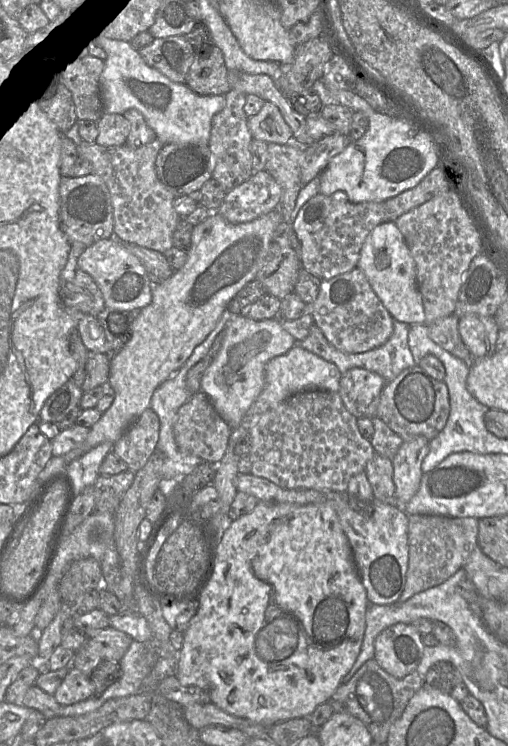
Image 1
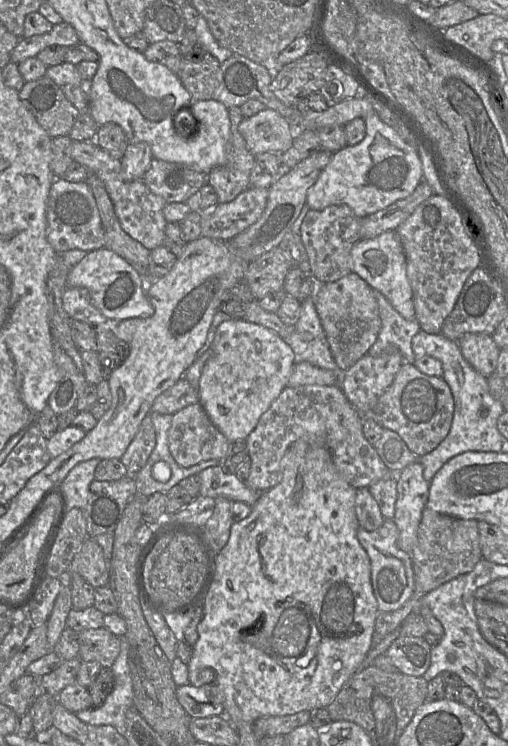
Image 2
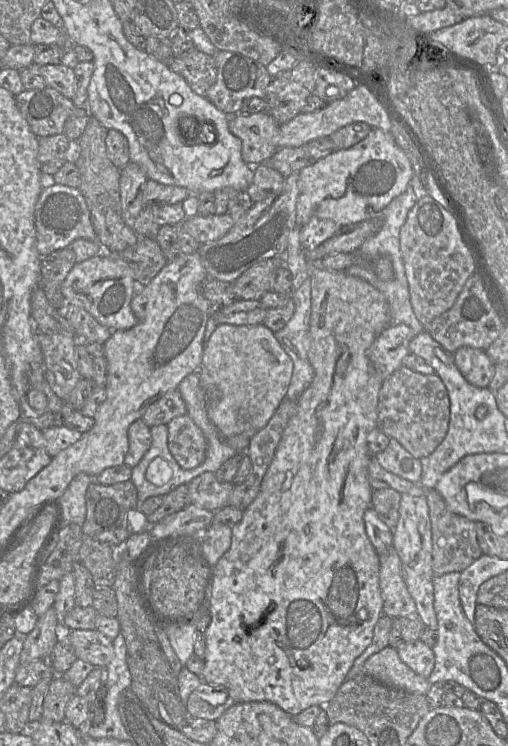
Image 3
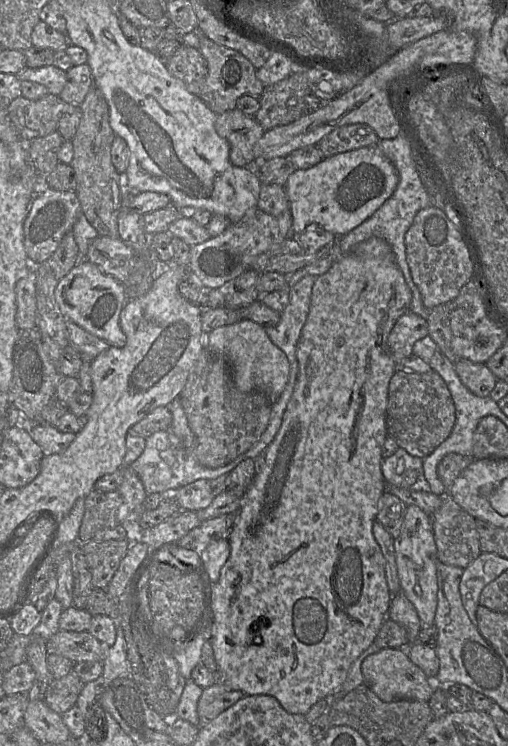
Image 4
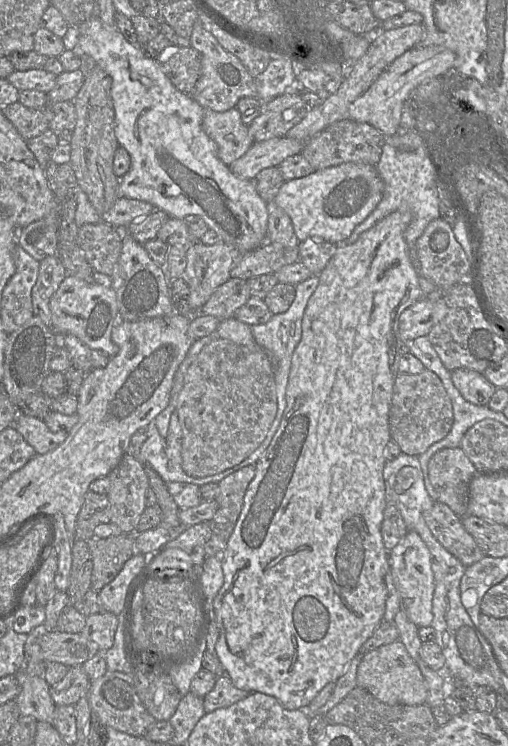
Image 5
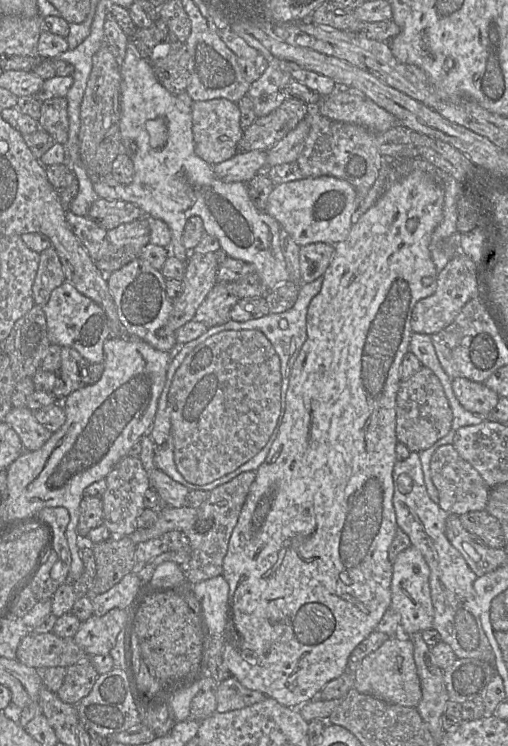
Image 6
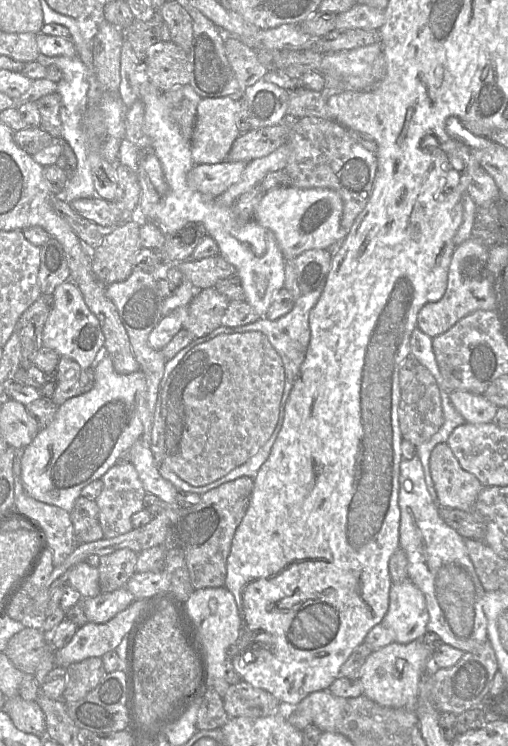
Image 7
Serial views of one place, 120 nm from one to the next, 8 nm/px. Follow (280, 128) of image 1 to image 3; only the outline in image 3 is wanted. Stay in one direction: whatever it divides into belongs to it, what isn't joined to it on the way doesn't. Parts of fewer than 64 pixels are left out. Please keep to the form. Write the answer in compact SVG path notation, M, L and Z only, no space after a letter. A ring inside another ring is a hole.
M266 112L230 116L228 127L242 142L242 159L246 164L265 163L279 149L280 125Z

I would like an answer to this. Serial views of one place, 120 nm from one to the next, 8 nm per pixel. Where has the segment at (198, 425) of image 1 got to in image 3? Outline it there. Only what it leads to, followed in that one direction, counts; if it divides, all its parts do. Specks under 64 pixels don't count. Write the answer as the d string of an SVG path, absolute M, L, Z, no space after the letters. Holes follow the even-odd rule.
M188 414L173 418L168 427L168 449L181 468L191 470L206 458L207 442Z

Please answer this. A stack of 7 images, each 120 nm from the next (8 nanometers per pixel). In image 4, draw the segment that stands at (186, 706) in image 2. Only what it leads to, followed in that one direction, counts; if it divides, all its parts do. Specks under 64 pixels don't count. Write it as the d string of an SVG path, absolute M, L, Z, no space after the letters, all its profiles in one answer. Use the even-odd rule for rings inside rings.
M219 682L203 689L197 705L201 724L210 722L244 696L243 692L231 690Z

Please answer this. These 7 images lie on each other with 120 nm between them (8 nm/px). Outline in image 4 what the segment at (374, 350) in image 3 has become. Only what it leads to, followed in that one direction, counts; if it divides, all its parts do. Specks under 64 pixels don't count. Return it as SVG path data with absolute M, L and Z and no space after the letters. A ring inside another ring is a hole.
M411 311L397 319L389 333L387 347L398 367L403 359L413 355L414 343L429 335L428 331L427 320Z

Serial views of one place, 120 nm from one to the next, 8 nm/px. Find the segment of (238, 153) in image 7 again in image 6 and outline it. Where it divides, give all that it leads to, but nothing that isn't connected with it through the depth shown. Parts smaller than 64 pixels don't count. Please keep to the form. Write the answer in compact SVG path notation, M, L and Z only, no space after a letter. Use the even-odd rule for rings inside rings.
M288 96L278 108L266 116L256 118L244 129L237 145L238 152L268 151L306 117L310 108L300 99Z

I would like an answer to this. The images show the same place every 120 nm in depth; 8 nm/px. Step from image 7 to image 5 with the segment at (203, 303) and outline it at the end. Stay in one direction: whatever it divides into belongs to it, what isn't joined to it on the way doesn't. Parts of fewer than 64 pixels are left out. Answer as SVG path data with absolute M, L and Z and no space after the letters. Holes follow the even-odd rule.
M230 277L218 286L199 312L212 315L219 321L233 317L235 311L251 297L246 279Z

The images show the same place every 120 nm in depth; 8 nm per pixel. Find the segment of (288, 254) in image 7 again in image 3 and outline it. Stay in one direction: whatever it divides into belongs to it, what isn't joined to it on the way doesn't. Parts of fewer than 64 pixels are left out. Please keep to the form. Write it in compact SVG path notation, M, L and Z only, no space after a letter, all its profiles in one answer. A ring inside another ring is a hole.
M372 128L368 136L351 148L335 150L330 155L299 171L299 196L296 203L296 225L303 227L312 217L332 220L340 226L379 218L381 212L395 197L407 189L414 173L405 152L395 143L392 135L379 128Z

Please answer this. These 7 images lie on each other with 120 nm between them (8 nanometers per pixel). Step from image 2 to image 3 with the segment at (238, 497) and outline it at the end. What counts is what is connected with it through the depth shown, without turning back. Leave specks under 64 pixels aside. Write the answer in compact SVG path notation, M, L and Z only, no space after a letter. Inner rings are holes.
M204 472L189 484L190 503L215 512L228 504L234 483L220 482L215 473Z

